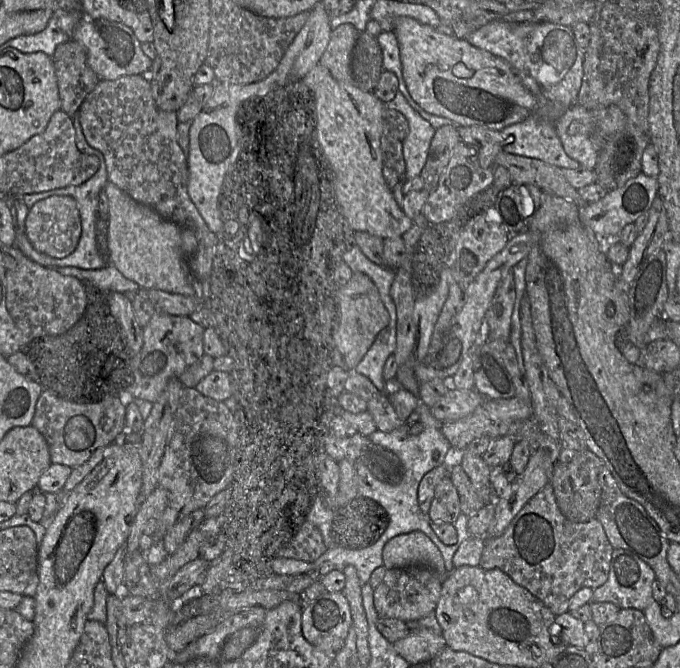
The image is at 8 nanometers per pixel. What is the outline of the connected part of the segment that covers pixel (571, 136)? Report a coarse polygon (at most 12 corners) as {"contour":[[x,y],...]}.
{"contour":[[576,103],[556,120],[565,152],[594,170],[599,150],[624,129],[616,105]]}

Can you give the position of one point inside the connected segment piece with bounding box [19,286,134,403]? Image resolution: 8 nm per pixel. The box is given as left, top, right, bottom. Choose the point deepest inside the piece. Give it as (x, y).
(92, 360)

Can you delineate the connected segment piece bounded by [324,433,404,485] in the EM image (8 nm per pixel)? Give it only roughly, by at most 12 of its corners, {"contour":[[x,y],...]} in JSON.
{"contour":[[330,433],[324,452],[338,463],[362,461],[376,478],[399,484],[396,454],[360,433]]}

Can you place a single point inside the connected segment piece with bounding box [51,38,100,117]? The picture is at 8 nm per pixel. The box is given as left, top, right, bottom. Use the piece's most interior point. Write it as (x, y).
(75, 79)

